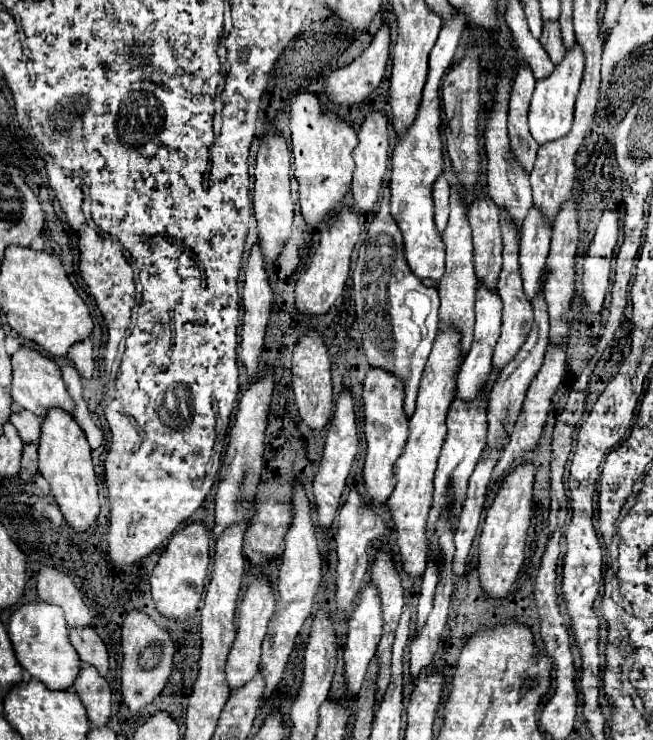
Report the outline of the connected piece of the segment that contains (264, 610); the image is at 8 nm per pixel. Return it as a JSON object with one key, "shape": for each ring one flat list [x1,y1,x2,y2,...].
{"shape":[[258,577,252,581,252,585,248,587,248,591,242,597,240,603,240,611,238,611,238,631,236,631,236,641,230,649,228,661,226,661,226,681,228,681,228,689,236,691,240,687,244,687,250,679,256,677,258,673,258,659,260,659,260,645,262,639,266,635,266,625,270,621,270,617,274,615,276,609,276,599,274,593,270,589,270,583,266,577]]}

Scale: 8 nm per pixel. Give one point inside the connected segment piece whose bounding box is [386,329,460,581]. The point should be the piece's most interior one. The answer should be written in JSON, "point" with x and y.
{"point":[409,504]}

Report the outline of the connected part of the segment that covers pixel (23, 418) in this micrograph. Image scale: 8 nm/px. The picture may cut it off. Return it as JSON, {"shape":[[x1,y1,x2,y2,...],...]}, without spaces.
{"shape":[[12,405,10,423,18,429,18,435,22,441,38,441,40,435,40,419,38,415,32,415,32,411,26,411,24,407]]}

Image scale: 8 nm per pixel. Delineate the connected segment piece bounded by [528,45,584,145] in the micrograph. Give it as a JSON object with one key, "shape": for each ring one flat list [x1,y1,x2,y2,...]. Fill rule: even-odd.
{"shape":[[574,45,574,49,570,49,566,53,564,61,556,65,554,73,536,83,536,89,534,89,534,95,532,95,532,101,530,101,528,123,530,123,532,137,540,145,546,145,546,143,550,143,554,139,560,139,570,131,572,119,574,119,576,95,578,95,578,89,580,89,580,83,582,83,582,73,584,73,582,49,578,45]]}

